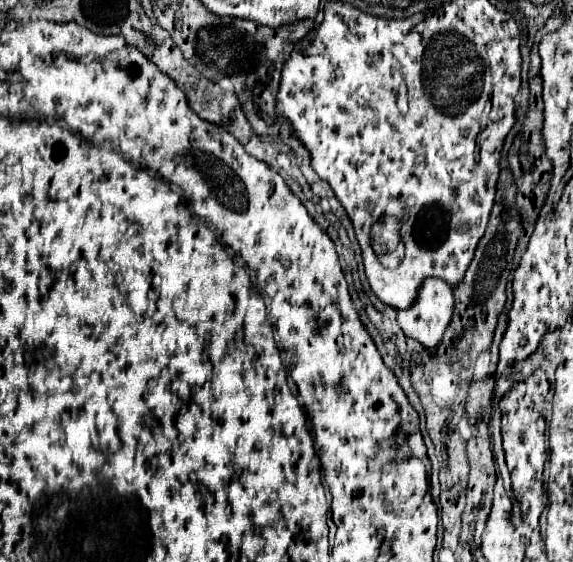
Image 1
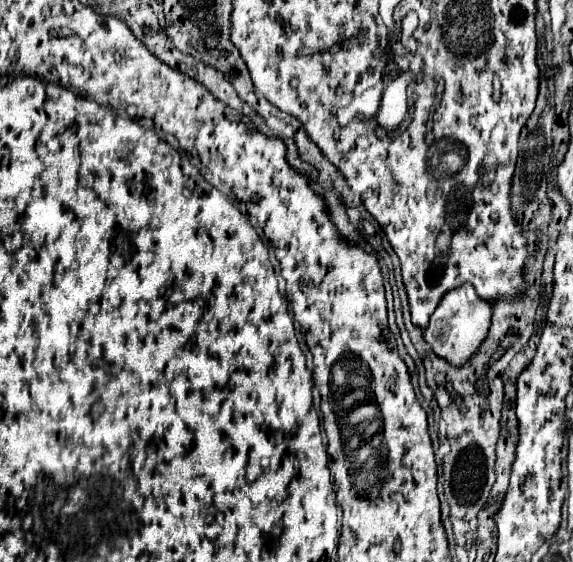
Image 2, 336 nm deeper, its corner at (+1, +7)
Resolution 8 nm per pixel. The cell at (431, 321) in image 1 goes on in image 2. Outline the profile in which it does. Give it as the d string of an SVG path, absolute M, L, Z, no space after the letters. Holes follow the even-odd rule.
M466 282L466 284L450 290L440 300L436 312L430 318L428 328L424 330L424 338L430 342L430 346L434 348L434 352L440 358L444 358L452 366L460 368L474 356L474 352L480 348L480 344L488 336L490 320L492 320L492 304L488 300L480 298L476 294L474 286Z

